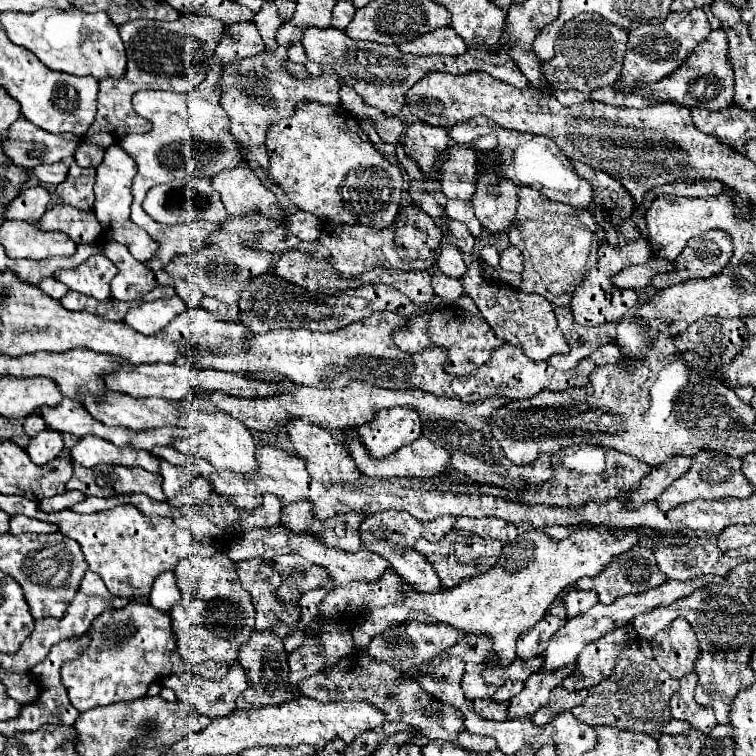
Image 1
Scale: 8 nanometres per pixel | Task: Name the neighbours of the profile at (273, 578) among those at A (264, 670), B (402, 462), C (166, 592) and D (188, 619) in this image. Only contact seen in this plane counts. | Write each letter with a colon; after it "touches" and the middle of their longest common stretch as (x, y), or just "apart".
A: touches (263, 630)
B: apart
C: apart
D: touches (244, 588)

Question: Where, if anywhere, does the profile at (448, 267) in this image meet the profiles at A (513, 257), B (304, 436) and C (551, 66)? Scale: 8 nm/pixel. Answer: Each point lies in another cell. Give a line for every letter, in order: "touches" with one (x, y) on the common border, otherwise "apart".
A: apart
B: apart
C: apart

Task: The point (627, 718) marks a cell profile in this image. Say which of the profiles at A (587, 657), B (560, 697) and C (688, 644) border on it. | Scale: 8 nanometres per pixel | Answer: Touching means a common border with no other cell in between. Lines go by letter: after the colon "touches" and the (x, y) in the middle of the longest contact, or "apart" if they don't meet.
A: touches (607, 676)
B: touches (581, 702)
C: touches (664, 669)

